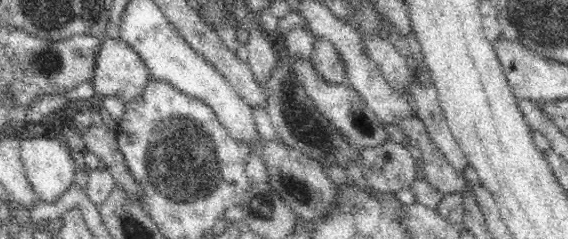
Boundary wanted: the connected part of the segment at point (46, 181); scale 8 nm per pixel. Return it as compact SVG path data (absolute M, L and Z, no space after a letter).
M36 137L20 143L22 143L20 154L25 175L37 200L46 204L54 204L73 184L74 171L77 169L74 167L74 161L58 139Z

